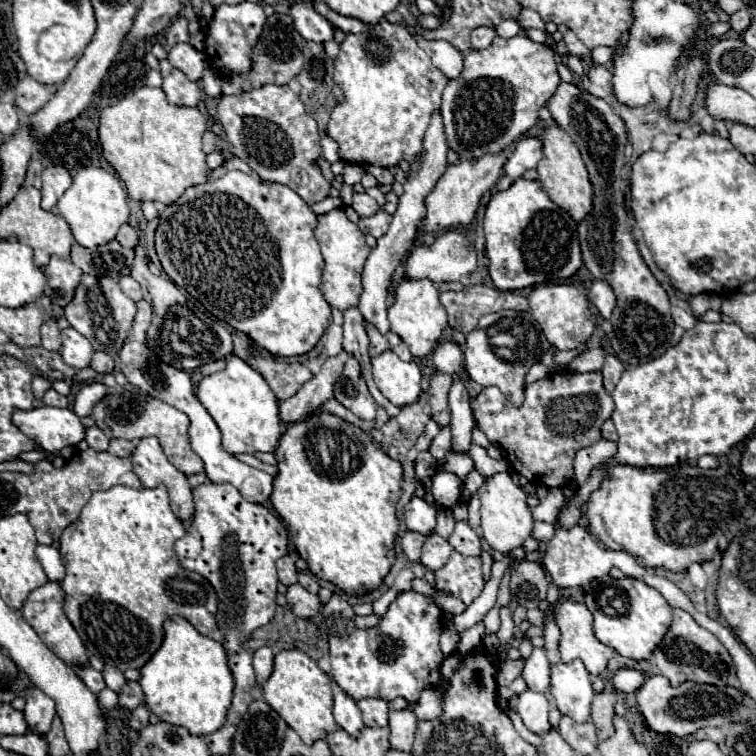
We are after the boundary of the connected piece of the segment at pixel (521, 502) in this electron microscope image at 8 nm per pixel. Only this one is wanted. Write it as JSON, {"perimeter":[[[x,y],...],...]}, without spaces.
{"perimeter":[[[496,473],[478,489],[482,501],[482,535],[484,539],[500,553],[510,553],[512,549],[520,547],[524,539],[532,533],[532,513],[526,503],[524,491],[512,481],[510,473]]]}

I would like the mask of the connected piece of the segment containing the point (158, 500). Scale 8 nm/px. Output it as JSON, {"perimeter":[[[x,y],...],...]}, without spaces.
{"perimeter":[[[118,485],[118,487],[112,487],[112,489],[108,489],[108,491],[96,491],[96,493],[90,497],[90,501],[86,503],[86,507],[82,509],[80,517],[64,529],[64,533],[62,533],[62,537],[60,537],[60,555],[62,555],[64,567],[66,567],[66,577],[64,577],[64,581],[60,583],[62,589],[66,591],[66,605],[64,605],[64,609],[66,609],[66,615],[68,615],[70,623],[74,625],[74,629],[78,631],[78,635],[82,637],[82,641],[84,641],[84,645],[86,645],[86,649],[88,649],[90,655],[102,659],[106,665],[118,667],[120,671],[126,671],[126,669],[132,669],[132,667],[134,667],[134,669],[142,669],[142,667],[150,661],[152,653],[156,653],[156,649],[160,649],[160,645],[162,645],[162,623],[164,623],[168,617],[180,615],[180,617],[184,617],[184,619],[188,619],[202,635],[210,635],[210,633],[216,629],[216,609],[218,609],[216,591],[212,589],[212,585],[210,585],[202,575],[198,575],[198,573],[194,573],[194,571],[182,569],[182,567],[180,567],[180,561],[178,561],[178,557],[176,557],[176,553],[174,553],[174,543],[176,543],[176,539],[184,537],[184,533],[186,533],[186,529],[184,529],[182,521],[180,521],[178,517],[174,517],[172,509],[170,509],[168,491],[166,491],[164,485],[154,487],[154,489],[148,489],[148,487],[132,489],[132,487]]]}

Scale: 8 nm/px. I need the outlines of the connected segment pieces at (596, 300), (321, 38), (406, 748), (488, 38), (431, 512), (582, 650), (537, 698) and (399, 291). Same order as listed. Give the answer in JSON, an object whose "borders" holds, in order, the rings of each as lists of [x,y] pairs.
{"borders":[[[[594,281],[588,299],[592,301],[592,305],[598,309],[598,313],[602,315],[602,319],[610,319],[612,309],[616,305],[616,295],[612,291],[612,287],[604,281]]],[[[296,3],[296,5],[292,5],[290,7],[290,15],[294,17],[296,31],[304,39],[316,41],[316,43],[326,43],[326,41],[334,39],[332,25],[326,23],[324,17],[320,13],[316,13],[310,3]]],[[[410,709],[390,713],[390,731],[392,731],[390,749],[410,753],[416,725],[418,725],[418,719],[416,719],[414,711],[410,711]]],[[[478,27],[472,31],[472,49],[486,49],[496,37],[492,27]]],[[[412,497],[404,507],[404,521],[410,531],[432,533],[436,525],[436,507],[426,503],[422,497]]],[[[562,601],[554,615],[560,627],[560,655],[564,663],[580,659],[590,675],[602,675],[608,659],[616,653],[602,645],[592,631],[592,613],[584,603]]],[[[524,691],[518,697],[518,715],[522,717],[524,725],[536,733],[536,735],[544,735],[550,731],[550,723],[548,723],[548,699],[542,693],[536,691]]],[[[404,279],[396,287],[396,301],[392,303],[392,307],[388,307],[390,329],[410,347],[410,353],[414,357],[430,355],[434,351],[434,347],[438,345],[438,341],[442,339],[444,329],[448,325],[446,309],[442,307],[438,295],[440,295],[438,289],[428,279],[418,279],[418,281]]]]}

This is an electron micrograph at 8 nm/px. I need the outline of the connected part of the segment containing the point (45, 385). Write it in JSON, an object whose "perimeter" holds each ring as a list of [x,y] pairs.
{"perimeter":[[[36,375],[36,377],[32,379],[32,391],[34,391],[34,397],[36,397],[36,399],[42,399],[42,395],[44,395],[48,389],[50,389],[50,381],[48,381],[46,377]]]}

